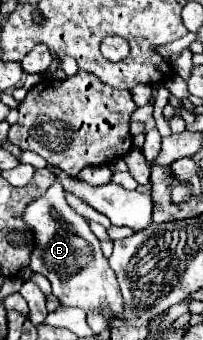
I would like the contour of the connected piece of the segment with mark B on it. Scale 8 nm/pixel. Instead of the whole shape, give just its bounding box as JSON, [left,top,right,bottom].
[26,182,124,324]

